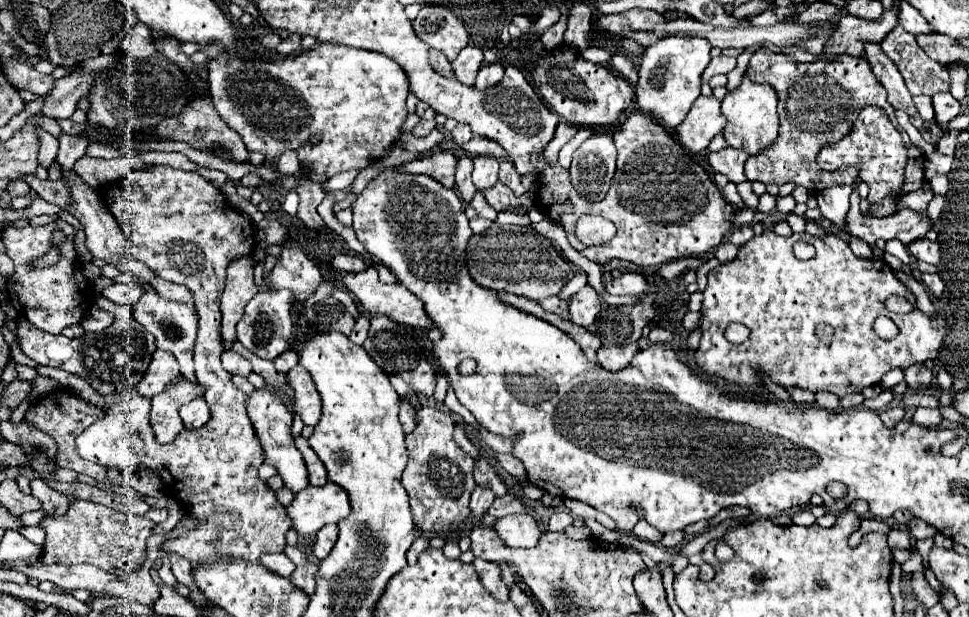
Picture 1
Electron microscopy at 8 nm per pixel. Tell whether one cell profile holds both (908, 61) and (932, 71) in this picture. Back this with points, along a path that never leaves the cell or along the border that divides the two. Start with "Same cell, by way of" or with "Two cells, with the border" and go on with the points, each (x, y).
Same cell, by way of (919, 73)

